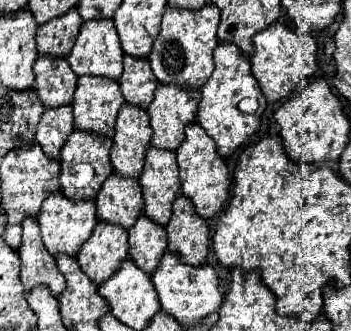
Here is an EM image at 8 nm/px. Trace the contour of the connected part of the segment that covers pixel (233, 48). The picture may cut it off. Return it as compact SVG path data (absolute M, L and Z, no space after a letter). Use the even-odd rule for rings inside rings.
M219 41L215 47L215 53L213 53L213 61L215 61L215 71L201 87L201 103L199 103L199 111L197 111L197 123L217 143L219 155L227 157L259 129L259 117L261 117L263 109L267 107L267 99L265 99L263 91L259 89L255 77L251 75L249 57L237 45ZM243 97L255 97L259 101L259 111L251 113L251 115L241 113L237 103Z

